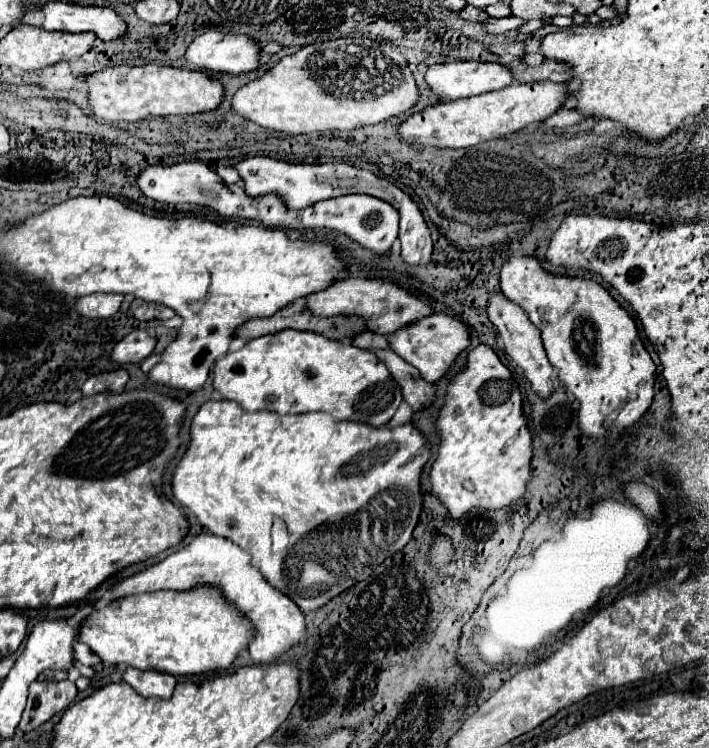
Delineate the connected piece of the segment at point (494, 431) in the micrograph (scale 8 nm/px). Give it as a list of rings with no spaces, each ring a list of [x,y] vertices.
[[[481,344],[475,350],[471,350],[467,358],[467,368],[455,374],[455,378],[451,380],[445,396],[445,408],[439,412],[437,418],[437,430],[443,442],[439,446],[439,456],[429,474],[429,480],[433,484],[431,494],[443,500],[451,516],[459,518],[471,508],[497,510],[503,506],[511,506],[527,492],[527,484],[533,478],[533,444],[527,418],[523,414],[523,398],[509,368],[499,360],[491,346]]]

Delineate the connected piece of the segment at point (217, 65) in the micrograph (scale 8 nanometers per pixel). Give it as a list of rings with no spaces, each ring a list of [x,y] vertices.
[[[209,30],[191,42],[185,62],[209,74],[245,74],[259,68],[259,52],[259,42],[249,36]]]

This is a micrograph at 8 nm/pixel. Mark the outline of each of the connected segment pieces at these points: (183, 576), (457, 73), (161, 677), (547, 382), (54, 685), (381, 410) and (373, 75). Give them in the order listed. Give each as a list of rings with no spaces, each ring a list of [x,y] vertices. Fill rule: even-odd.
[[[199,534],[189,546],[173,552],[163,562],[149,566],[141,574],[135,574],[111,588],[115,594],[137,594],[155,590],[191,590],[199,584],[211,584],[221,588],[227,602],[235,604],[253,626],[253,640],[249,642],[251,658],[259,664],[271,662],[275,656],[297,644],[305,634],[305,618],[297,604],[273,588],[263,574],[251,564],[251,556],[235,546],[231,540],[215,534]]]
[[[457,60],[457,62],[429,66],[425,80],[427,80],[427,86],[441,96],[441,100],[459,100],[459,98],[467,98],[467,96],[477,96],[477,94],[501,90],[501,88],[513,84],[513,74],[509,72],[507,66],[503,66],[499,62]]]
[[[127,668],[123,674],[123,680],[129,682],[141,696],[149,698],[169,698],[175,690],[175,678],[169,676],[167,672],[151,672],[151,670],[137,670],[137,668]]]
[[[495,290],[489,300],[487,300],[487,316],[491,320],[491,324],[497,328],[497,334],[501,336],[503,344],[505,344],[505,352],[511,356],[511,360],[523,368],[527,380],[533,384],[533,390],[545,398],[553,392],[553,368],[545,356],[545,348],[541,344],[541,338],[539,338],[539,328],[531,324],[527,312],[511,302],[507,296],[503,296],[501,290]]]
[[[35,680],[29,686],[29,698],[19,722],[19,730],[31,732],[39,728],[55,714],[65,710],[75,700],[75,696],[77,696],[77,688],[71,680],[63,680],[63,682]]]
[[[285,328],[249,340],[243,348],[221,356],[213,372],[215,390],[221,392],[223,398],[241,404],[247,412],[271,410],[285,415],[323,410],[335,420],[385,426],[403,400],[399,384],[375,352],[335,342],[307,330]]]
[[[339,38],[305,46],[281,58],[273,70],[245,84],[233,96],[233,110],[267,130],[309,134],[379,124],[415,108],[417,102],[419,88],[407,58],[397,48],[383,40]]]

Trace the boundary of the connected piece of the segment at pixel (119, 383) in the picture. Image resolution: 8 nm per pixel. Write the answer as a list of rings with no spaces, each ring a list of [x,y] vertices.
[[[119,368],[119,370],[111,370],[111,372],[101,372],[101,374],[89,376],[81,390],[83,390],[83,396],[91,396],[91,394],[97,394],[97,392],[103,392],[103,390],[121,392],[125,388],[127,380],[129,380],[127,370]]]

